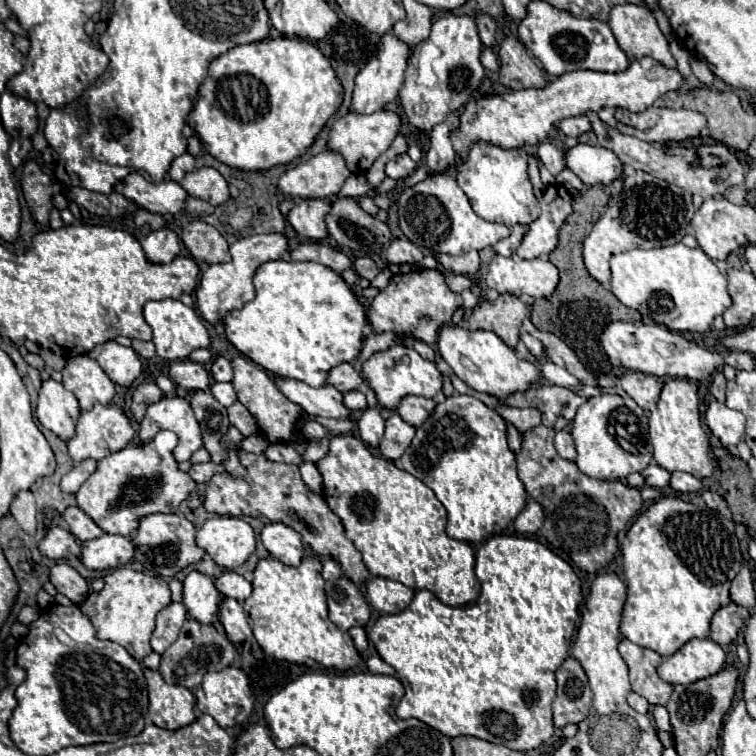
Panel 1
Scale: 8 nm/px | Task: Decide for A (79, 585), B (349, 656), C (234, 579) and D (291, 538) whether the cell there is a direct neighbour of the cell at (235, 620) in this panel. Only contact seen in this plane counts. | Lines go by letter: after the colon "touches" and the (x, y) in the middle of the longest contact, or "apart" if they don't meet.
A: apart
B: touches (247, 619)
C: touches (234, 598)
D: apart

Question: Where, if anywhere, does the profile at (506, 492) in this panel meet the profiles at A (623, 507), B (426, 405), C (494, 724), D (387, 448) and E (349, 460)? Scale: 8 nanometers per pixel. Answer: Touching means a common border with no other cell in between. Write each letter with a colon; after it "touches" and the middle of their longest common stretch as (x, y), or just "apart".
A: touches (519, 477)
B: touches (428, 416)
C: touches (491, 537)
D: touches (408, 446)
E: touches (436, 497)

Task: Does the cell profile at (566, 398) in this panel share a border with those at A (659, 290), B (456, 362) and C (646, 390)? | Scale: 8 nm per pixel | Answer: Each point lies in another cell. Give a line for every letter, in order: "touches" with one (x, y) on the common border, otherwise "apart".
A: apart
B: touches (520, 391)
C: apart

